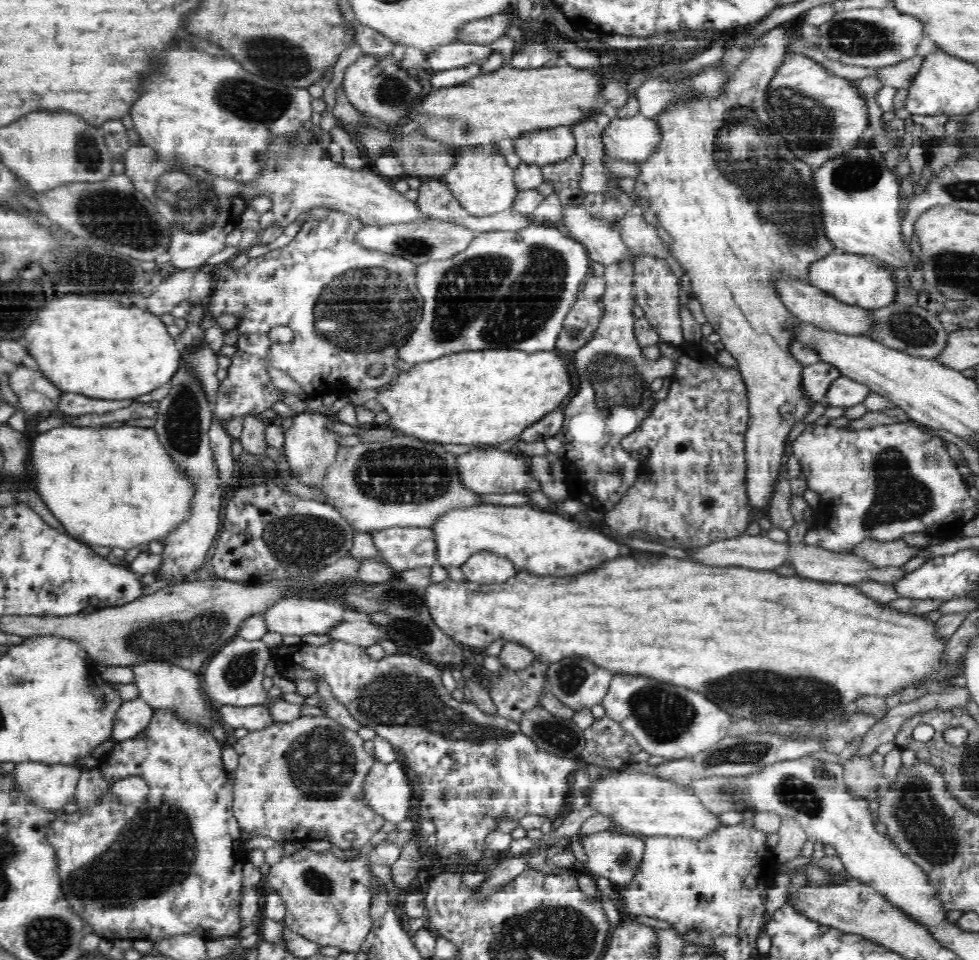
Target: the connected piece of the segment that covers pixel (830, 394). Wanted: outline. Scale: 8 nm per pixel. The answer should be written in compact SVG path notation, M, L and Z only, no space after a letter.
M839 375L826 393L827 406L846 409L860 404L868 394L868 387L853 378Z

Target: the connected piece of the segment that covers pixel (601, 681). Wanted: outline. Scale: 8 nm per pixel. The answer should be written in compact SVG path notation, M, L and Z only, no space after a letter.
M562 660L547 667L546 688L575 712L601 704L608 693L612 676L606 670L586 664L586 660Z

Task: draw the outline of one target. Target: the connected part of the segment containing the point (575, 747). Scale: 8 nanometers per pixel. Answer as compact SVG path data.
M536 706L524 710L516 726L539 750L574 762L581 759L586 742L583 731L573 722L573 718L554 717L548 710Z

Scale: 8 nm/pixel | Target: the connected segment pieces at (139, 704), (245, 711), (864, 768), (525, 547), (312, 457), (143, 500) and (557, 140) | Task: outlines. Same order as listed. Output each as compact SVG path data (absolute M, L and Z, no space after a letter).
M140 696L124 700L114 714L110 740L116 742L136 737L150 724L154 709Z
M265 704L254 707L222 705L218 706L218 712L221 723L235 730L245 728L249 732L260 731L274 723Z
M868 757L856 758L843 764L842 778L848 793L866 799L878 786L881 773L872 766Z
M481 502L472 505L455 505L454 508L444 509L434 520L430 520L428 526L437 548L438 564L442 567L460 567L472 552L483 549L493 549L494 552L501 553L502 556L510 557L514 561L518 570L529 569L530 572L542 572L544 576L554 574L554 572L582 572L582 568L590 568L590 564L598 564L598 560L608 560L610 556L620 556L619 544L589 528L586 524L580 524L568 518L561 517L553 513L542 510L535 510L530 505L522 506L502 506Z
M306 410L293 416L291 426L284 432L284 444L281 451L289 464L291 472L296 474L300 481L318 481L323 476L323 466L334 462L336 452L340 446L340 434L329 431L326 425L335 421L338 421L336 415L325 415L312 410Z
M61 425L40 432L35 438L27 438L27 483L62 524L64 532L85 545L117 546L128 550L142 542L160 541L174 524L182 520L191 488L188 488L186 475L174 466L174 461L152 430L136 426L78 428Z
M569 126L534 128L520 132L505 147L516 153L520 162L543 167L564 160L575 152L574 135Z

